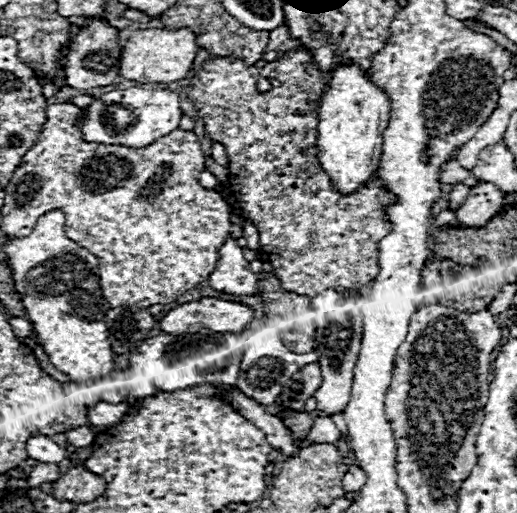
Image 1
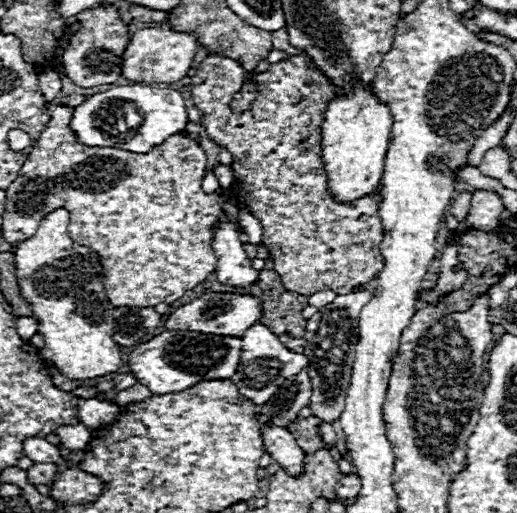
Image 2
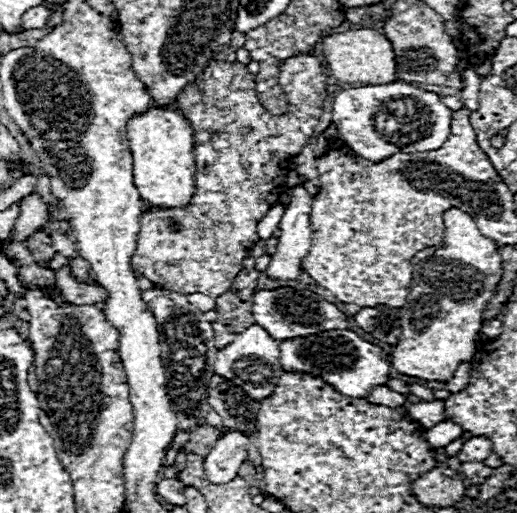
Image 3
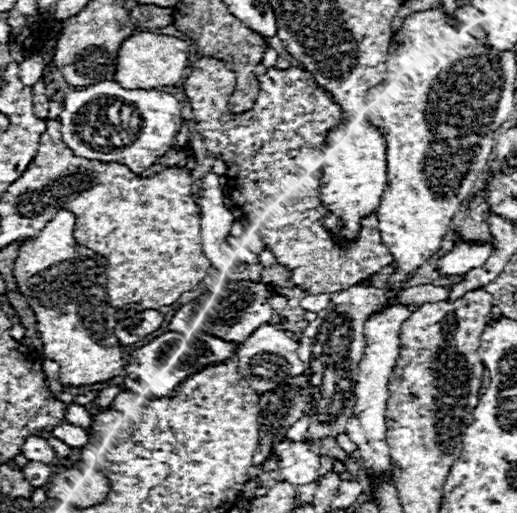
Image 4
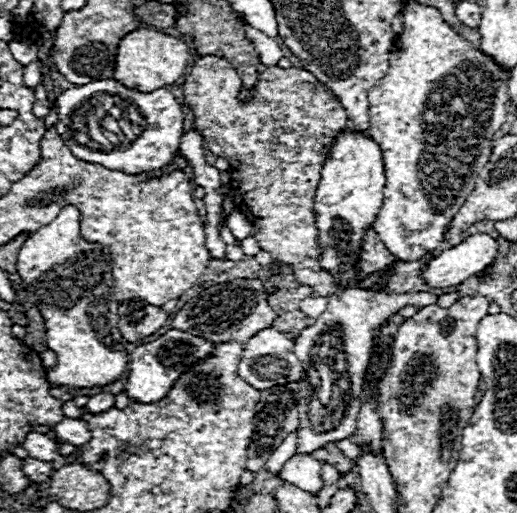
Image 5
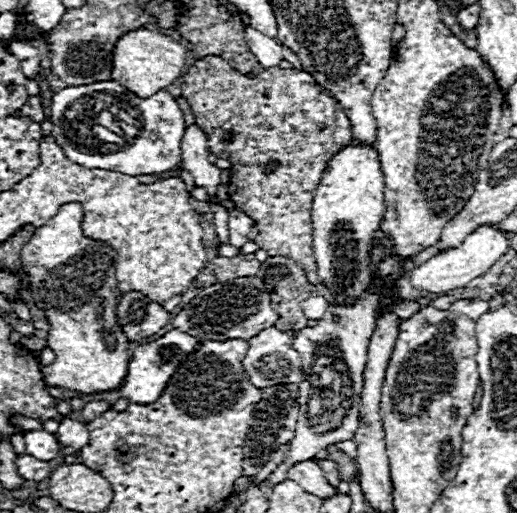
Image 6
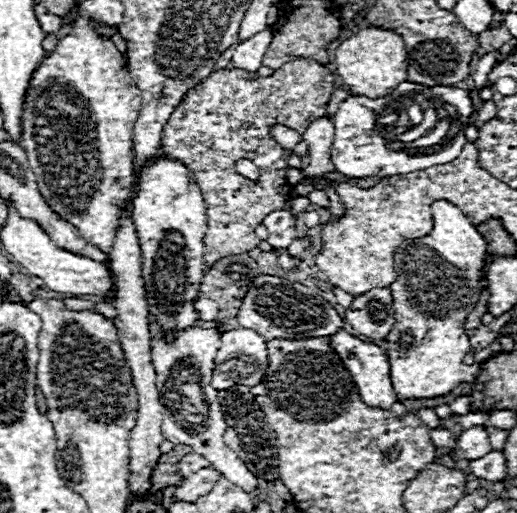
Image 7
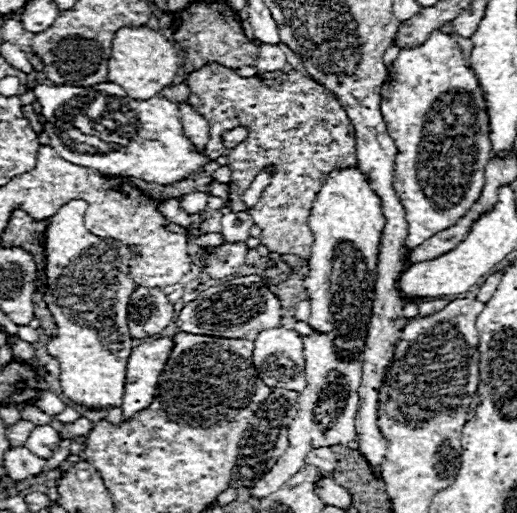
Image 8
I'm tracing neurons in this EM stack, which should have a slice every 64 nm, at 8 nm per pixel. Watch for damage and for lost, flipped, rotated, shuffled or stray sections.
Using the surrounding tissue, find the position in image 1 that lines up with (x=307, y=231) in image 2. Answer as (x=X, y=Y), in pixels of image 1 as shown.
(x=303, y=232)

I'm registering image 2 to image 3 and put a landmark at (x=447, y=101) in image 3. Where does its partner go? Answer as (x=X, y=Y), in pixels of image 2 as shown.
(x=69, y=101)

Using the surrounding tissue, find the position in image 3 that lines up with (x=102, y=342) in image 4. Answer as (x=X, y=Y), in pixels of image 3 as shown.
(x=412, y=340)

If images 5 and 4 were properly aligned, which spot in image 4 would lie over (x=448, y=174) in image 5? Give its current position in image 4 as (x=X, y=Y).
(x=450, y=172)

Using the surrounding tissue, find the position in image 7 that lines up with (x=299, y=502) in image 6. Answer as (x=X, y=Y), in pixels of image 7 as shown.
(x=217, y=502)

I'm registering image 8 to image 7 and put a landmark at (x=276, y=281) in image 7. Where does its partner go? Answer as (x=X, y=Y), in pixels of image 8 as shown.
(x=240, y=281)

